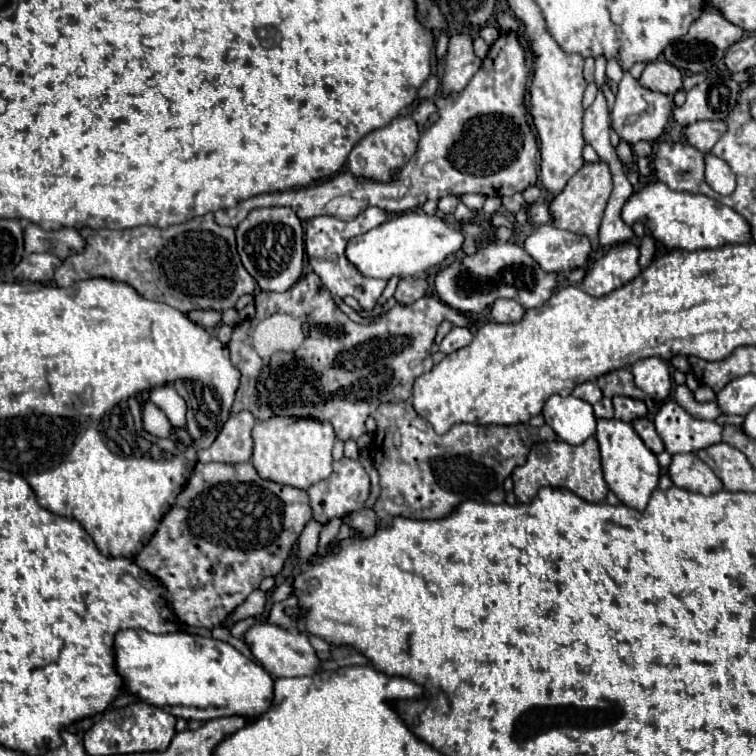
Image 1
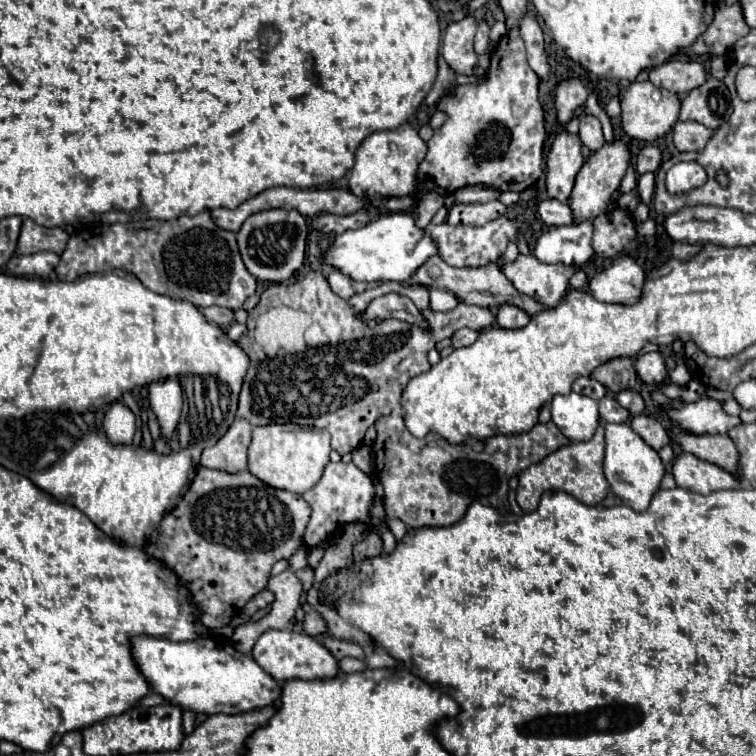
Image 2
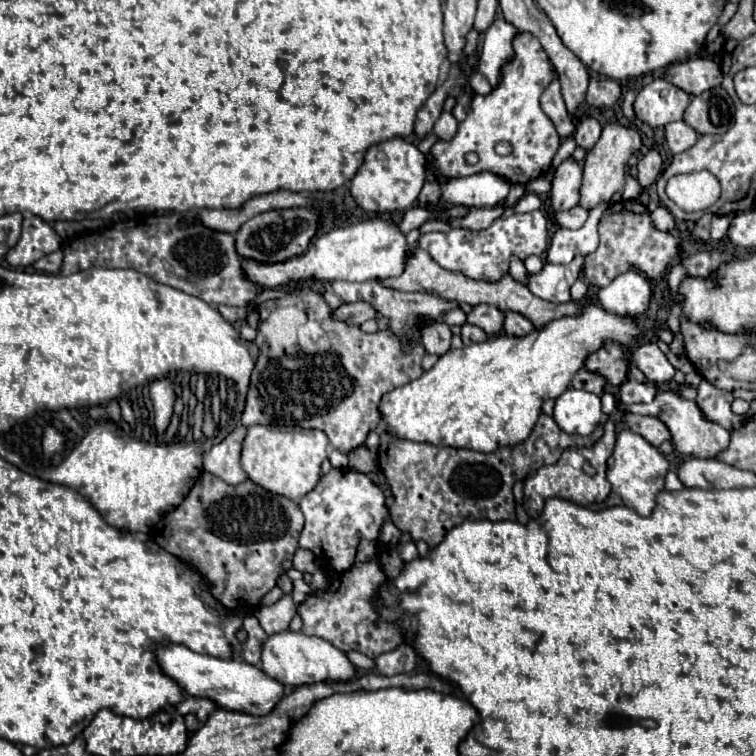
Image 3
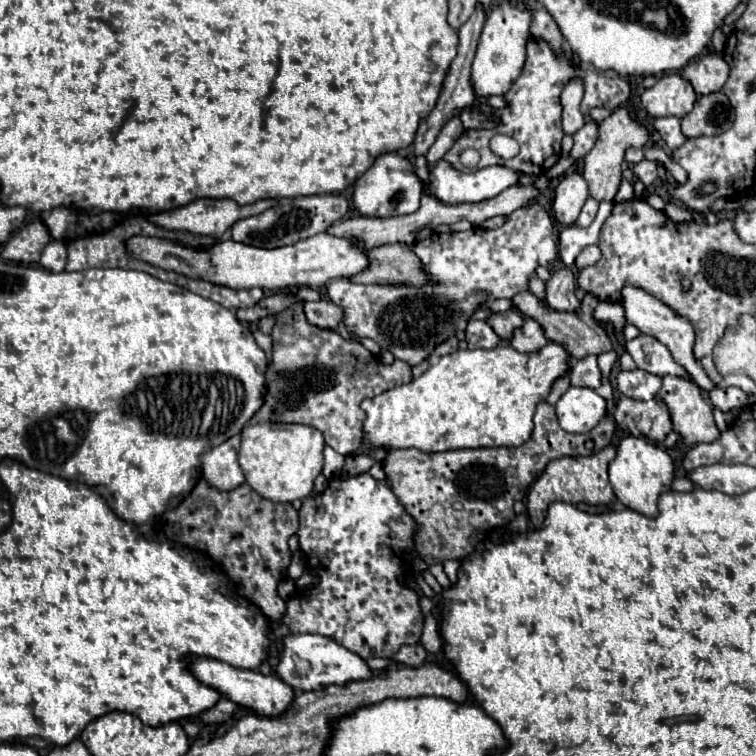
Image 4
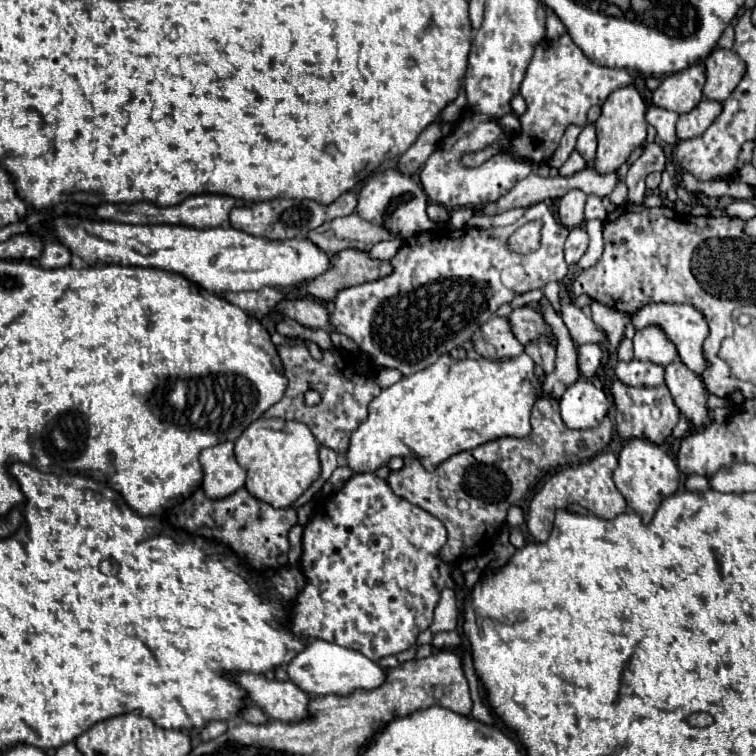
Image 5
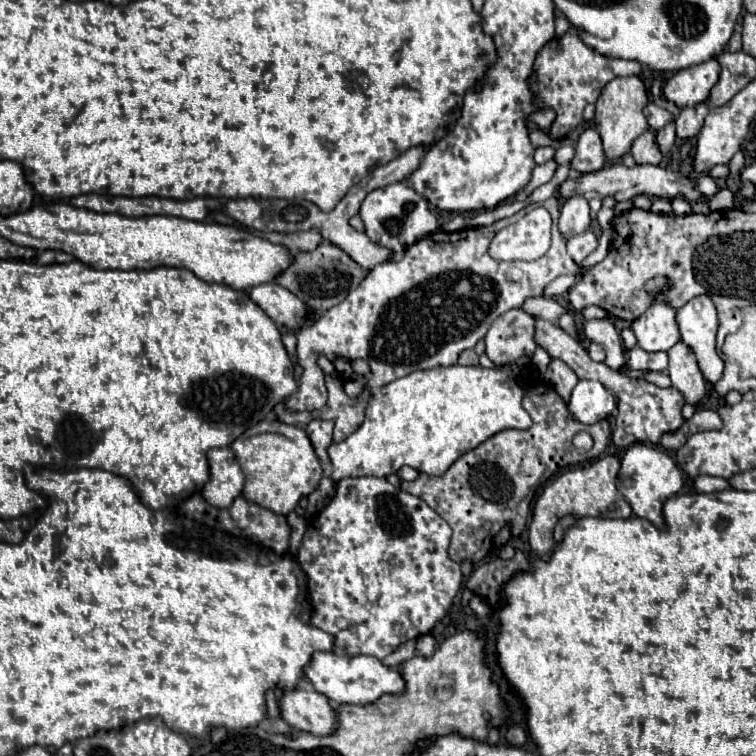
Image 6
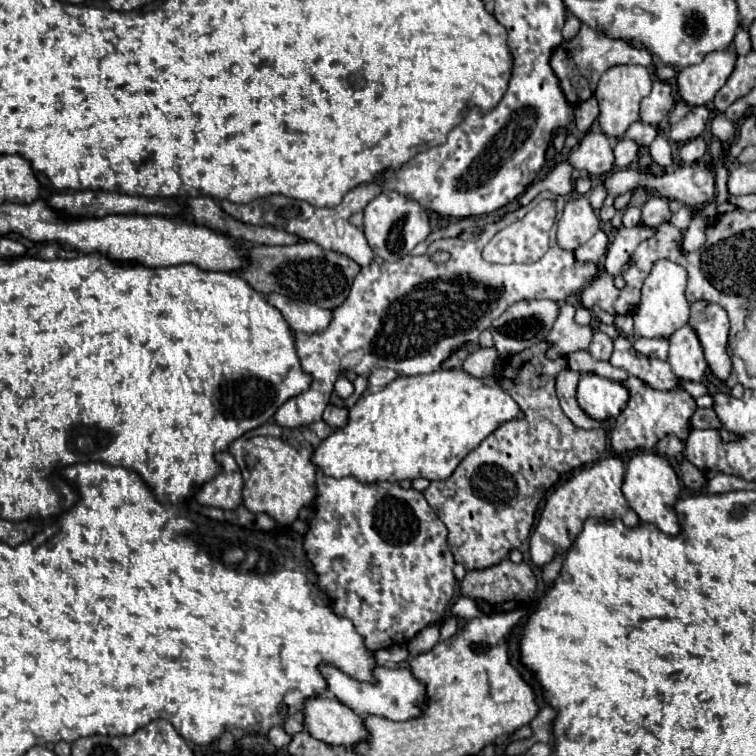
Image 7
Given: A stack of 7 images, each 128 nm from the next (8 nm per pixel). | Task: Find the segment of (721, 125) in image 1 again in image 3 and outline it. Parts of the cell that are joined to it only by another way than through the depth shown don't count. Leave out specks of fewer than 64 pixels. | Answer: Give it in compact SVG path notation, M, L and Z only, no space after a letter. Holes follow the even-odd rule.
M680 122L680 124L670 124L670 128L666 126L666 140L668 140L668 146L676 152L678 148L686 150L686 138L698 138L700 134L694 130L694 128L688 128L688 124ZM668 130L670 130L670 136L668 136Z

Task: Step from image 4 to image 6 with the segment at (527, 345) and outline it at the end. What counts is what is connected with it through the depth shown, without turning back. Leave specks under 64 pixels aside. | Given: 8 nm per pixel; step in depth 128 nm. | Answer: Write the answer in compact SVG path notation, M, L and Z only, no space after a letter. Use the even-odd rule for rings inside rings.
M552 358L548 364L548 370L544 374L546 382L562 396L562 400L568 402L572 388L578 384L578 376L576 372L572 372L572 368L568 368L562 360Z

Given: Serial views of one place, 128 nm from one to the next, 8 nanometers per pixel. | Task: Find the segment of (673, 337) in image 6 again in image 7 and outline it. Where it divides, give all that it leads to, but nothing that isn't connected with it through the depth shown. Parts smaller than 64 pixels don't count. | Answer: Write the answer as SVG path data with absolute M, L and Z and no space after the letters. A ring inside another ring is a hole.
M658 260L650 272L650 276L644 280L642 286L642 302L638 306L638 312L634 314L634 336L644 338L670 338L676 328L682 328L688 322L690 314L690 302L686 300L686 270L670 260Z

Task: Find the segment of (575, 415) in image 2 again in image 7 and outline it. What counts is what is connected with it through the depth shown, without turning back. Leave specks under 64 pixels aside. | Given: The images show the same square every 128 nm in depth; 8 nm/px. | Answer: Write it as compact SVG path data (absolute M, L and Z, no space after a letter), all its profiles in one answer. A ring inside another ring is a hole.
M582 376L576 392L578 406L598 422L604 422L610 416L618 416L628 402L628 390L610 378L604 376Z

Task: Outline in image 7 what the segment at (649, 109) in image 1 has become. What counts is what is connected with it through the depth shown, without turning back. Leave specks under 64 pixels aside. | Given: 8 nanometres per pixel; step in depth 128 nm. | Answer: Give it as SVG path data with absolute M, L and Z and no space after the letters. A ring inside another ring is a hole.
M730 50L712 52L700 64L686 66L678 72L678 94L688 106L704 106L726 84L734 70L736 54Z

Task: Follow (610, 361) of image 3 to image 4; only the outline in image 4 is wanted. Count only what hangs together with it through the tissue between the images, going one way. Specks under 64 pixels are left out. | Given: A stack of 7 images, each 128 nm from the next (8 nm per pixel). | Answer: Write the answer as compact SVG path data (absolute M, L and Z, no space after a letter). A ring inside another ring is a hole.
M388 244L368 250L370 266L352 276L358 284L428 284L420 258L406 244ZM524 290L524 292L516 294L516 296L512 298L512 302L514 302L514 308L516 308L518 312L522 312L526 318L536 320L536 322L542 326L544 336L546 336L548 340L554 340L554 342L562 344L562 346L570 352L570 356L572 356L574 360L582 360L584 356L600 356L602 352L612 350L612 342L610 342L606 330L604 330L604 328L594 320L594 316L592 316L594 308L596 308L598 302L600 302L600 300L598 300L596 296L592 296L592 294L586 294L586 296L582 298L582 302L580 302L580 312L556 312L556 310L544 306L544 302L542 302L540 298L536 298L530 290Z

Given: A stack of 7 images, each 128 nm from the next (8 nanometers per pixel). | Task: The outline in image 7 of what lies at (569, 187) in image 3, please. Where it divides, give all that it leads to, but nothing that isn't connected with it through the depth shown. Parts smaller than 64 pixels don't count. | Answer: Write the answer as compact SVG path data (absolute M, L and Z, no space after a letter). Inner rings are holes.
M586 196L574 198L566 204L558 222L558 246L574 252L580 244L590 240L600 230L600 218L594 214Z

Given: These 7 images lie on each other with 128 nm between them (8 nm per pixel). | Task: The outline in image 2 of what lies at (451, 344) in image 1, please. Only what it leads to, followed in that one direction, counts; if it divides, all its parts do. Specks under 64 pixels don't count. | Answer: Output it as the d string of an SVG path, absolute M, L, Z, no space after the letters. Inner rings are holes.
M460 328L452 334L452 348L464 348L474 344L474 340L478 338L478 332L470 330L470 328Z

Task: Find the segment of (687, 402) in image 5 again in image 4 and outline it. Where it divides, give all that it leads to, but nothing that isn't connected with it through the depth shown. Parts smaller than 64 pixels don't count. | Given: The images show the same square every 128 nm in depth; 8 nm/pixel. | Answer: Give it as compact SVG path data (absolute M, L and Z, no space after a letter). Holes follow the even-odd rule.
M678 376L662 378L660 398L664 400L664 404L666 404L668 412L670 412L674 432L682 438L682 442L686 446L708 444L708 442L720 438L720 430L716 428L716 422L714 422L714 416L712 416L712 406L700 396L700 388L692 380L678 378Z

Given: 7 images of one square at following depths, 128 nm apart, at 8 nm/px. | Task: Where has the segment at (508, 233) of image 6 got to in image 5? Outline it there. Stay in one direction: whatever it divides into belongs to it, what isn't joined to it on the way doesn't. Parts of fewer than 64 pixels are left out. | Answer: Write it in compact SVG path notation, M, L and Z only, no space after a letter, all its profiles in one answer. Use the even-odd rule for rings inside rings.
M528 222L512 234L508 246L516 252L526 254L526 252L532 252L538 248L538 238L540 238L540 222Z

